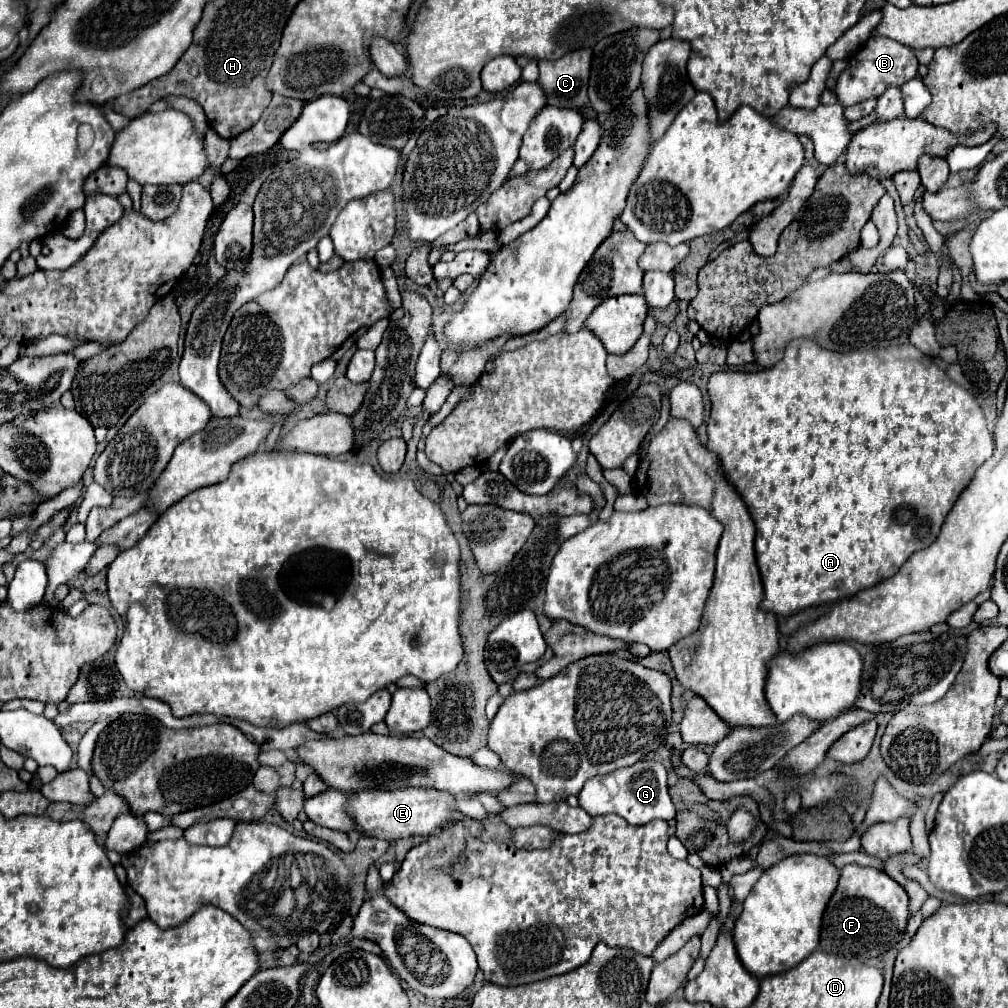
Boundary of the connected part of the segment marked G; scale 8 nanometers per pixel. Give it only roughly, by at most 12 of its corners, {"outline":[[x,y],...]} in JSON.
{"outline":[[642,759],[588,779],[578,795],[592,817],[632,825],[670,821],[666,767]]}

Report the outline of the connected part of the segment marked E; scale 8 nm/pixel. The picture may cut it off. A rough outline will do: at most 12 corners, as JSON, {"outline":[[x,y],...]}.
{"outline":[[438,789],[352,793],[364,835],[430,837],[458,819]]}

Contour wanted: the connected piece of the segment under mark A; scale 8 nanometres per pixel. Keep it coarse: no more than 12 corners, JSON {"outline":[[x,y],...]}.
{"outline":[[914,345],[708,381],[762,611],[932,545],[994,439]]}

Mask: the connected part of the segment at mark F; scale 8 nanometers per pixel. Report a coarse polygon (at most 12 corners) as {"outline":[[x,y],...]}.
{"outline":[[846,865],[820,949],[878,957],[902,939],[908,895]]}

